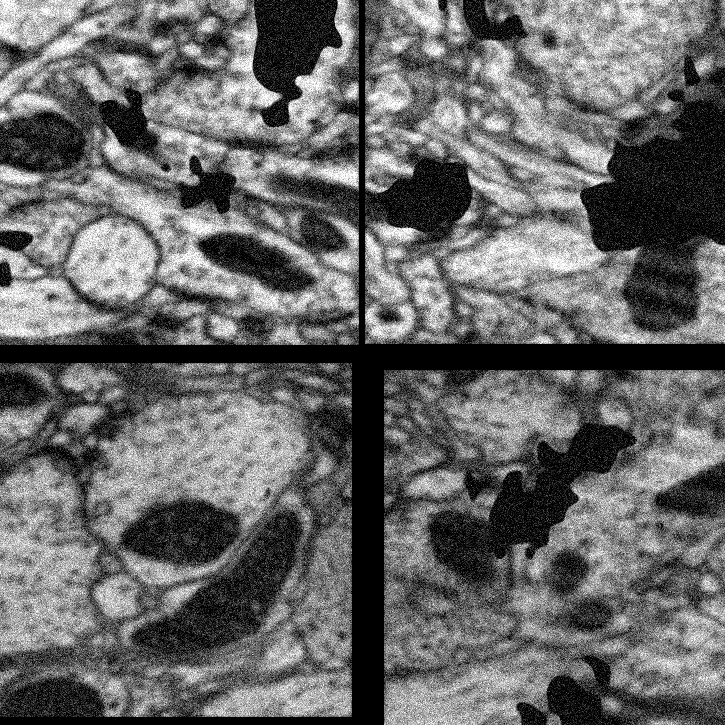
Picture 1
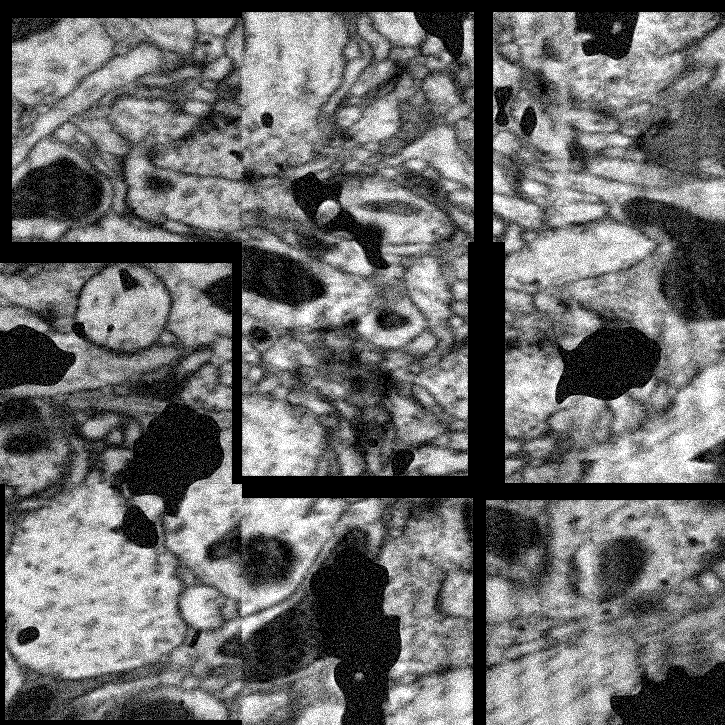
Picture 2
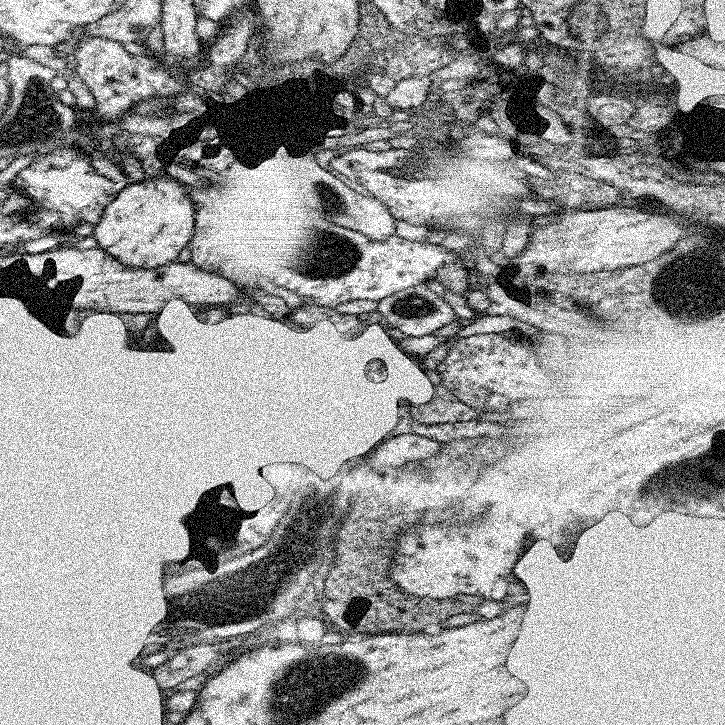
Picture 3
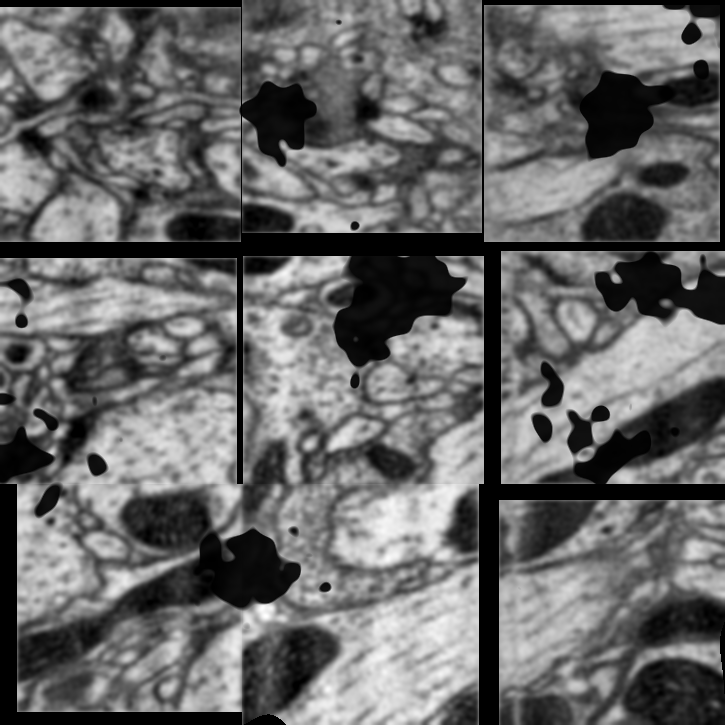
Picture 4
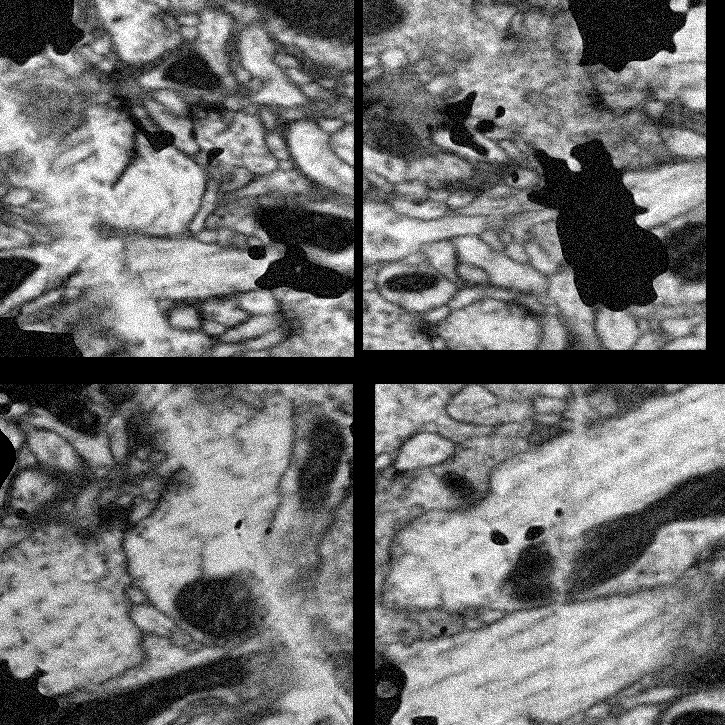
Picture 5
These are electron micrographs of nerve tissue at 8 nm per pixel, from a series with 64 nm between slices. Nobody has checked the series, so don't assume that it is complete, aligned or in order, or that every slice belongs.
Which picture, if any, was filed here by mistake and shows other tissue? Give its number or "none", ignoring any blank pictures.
none

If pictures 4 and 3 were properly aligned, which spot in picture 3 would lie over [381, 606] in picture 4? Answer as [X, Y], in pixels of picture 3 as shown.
[425, 637]

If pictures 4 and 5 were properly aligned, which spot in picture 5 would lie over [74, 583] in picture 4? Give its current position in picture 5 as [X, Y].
[124, 658]

